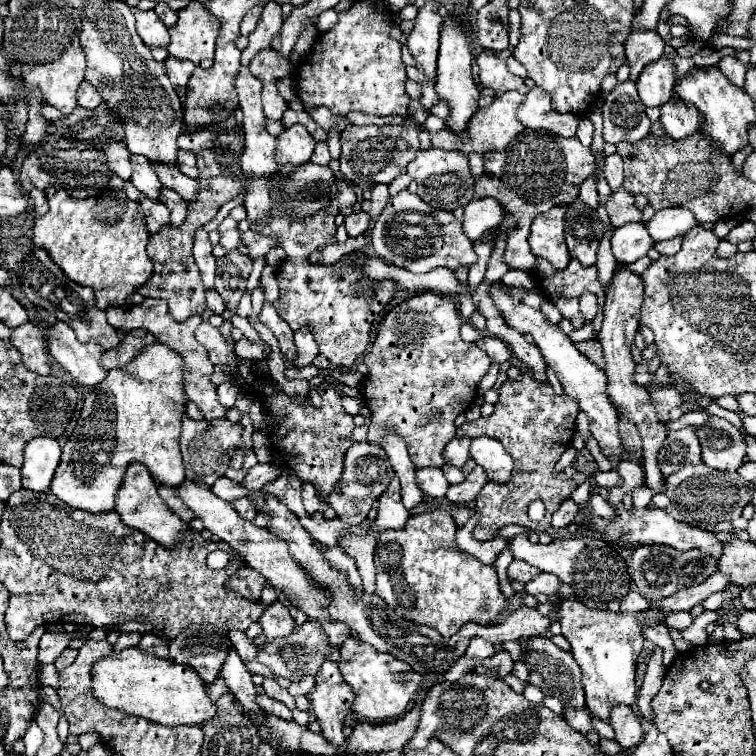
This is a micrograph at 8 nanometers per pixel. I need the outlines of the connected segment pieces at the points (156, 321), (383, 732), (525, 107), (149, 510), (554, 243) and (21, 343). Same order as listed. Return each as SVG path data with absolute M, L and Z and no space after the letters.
M145 298L142 304L133 305L131 311L133 311L133 316L132 318L130 316L130 326L124 328L123 331L129 332L137 328L145 328L157 337L157 341L167 343L171 349L175 349L185 361L185 393L187 393L187 399L197 403L199 409L215 407L215 403L219 407L221 403L217 399L217 387L211 383L213 363L209 361L207 349L201 343L197 343L197 339L193 337L193 331L201 323L201 317L193 315L191 319L185 319L183 323L175 323L175 319L171 319L171 313L167 311L167 302L163 299L154 298Z
M421 693L415 699L413 709L403 715L397 721L391 723L361 723L353 729L353 735L347 739L349 741L349 753L355 753L357 749L367 751L391 751L391 749L403 749L405 743L411 739L419 715L421 715L421 703L425 699L425 693Z
M533 87L527 93L527 97L521 103L517 115L519 115L519 121L525 127L551 131L559 137L575 137L575 129L579 124L578 115L572 113L559 115L559 113L555 113L551 109L551 97L541 87Z
M129 463L129 467L125 471L125 477L123 477L123 483L121 483L121 487L115 495L115 511L119 513L121 521L127 527L143 531L145 535L149 535L151 539L155 539L163 547L175 547L179 535L183 535L185 529L187 529L187 525L179 517L175 517L173 511L169 511L163 505L163 501L157 493L155 481L153 481L149 469L143 467L143 463Z
M553 207L551 211L547 211L547 215L537 215L535 223L531 223L529 233L531 253L535 257L551 261L557 269L567 267L571 259L563 237L563 225L565 225L565 209Z
M39 321L35 323L25 323L11 333L11 345L19 349L23 355L23 365L39 375L49 375L49 353L47 353L47 339L45 339L45 329L47 323Z

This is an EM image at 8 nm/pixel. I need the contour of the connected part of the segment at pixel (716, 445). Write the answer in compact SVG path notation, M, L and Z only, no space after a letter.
M709 417L709 421L697 427L701 443L701 459L705 465L719 471L737 471L743 463L745 441L737 427L727 419Z

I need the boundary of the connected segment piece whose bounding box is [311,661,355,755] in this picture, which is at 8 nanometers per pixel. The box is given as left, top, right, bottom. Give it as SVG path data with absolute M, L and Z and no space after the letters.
M325 661L315 677L315 689L311 693L313 713L321 725L321 735L339 747L339 753L347 751L347 741L343 735L343 719L351 711L351 701L355 693L343 681L337 663Z

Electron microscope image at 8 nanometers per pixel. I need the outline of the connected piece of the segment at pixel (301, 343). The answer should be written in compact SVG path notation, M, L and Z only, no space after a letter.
M301 327L299 331L295 331L295 347L297 347L297 357L293 361L293 365L297 369L311 365L311 361L319 355L317 351L317 343L313 339L313 335L309 333L307 327Z

